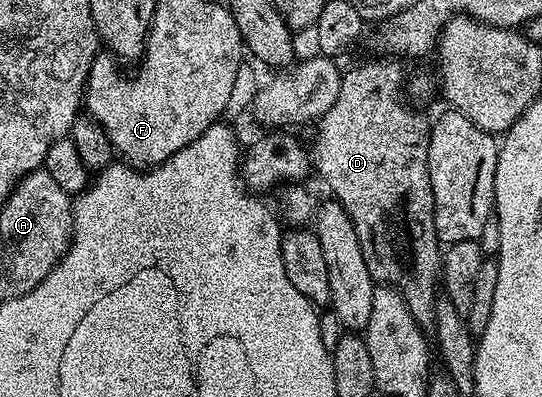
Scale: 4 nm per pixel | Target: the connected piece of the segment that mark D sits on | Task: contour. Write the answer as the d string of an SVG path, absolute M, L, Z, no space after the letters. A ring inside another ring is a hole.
M375 56L368 62L359 62L356 66L351 66L348 70L342 71L341 92L337 96L337 104L321 116L314 127L315 139L309 142L309 157L313 163L314 173L319 173L319 178L331 189L330 197L334 201L341 203L349 220L353 222L353 228L357 230L357 244L361 244L361 252L365 255L365 265L368 266L371 278L377 284L382 284L387 288L394 288L405 300L411 315L419 321L419 325L427 328L435 321L435 299L437 297L437 287L441 282L441 243L437 236L435 227L435 201L433 200L433 188L429 180L429 140L431 139L431 128L428 119L423 119L418 114L416 107L405 97L405 74L403 78L402 61L391 56Z

